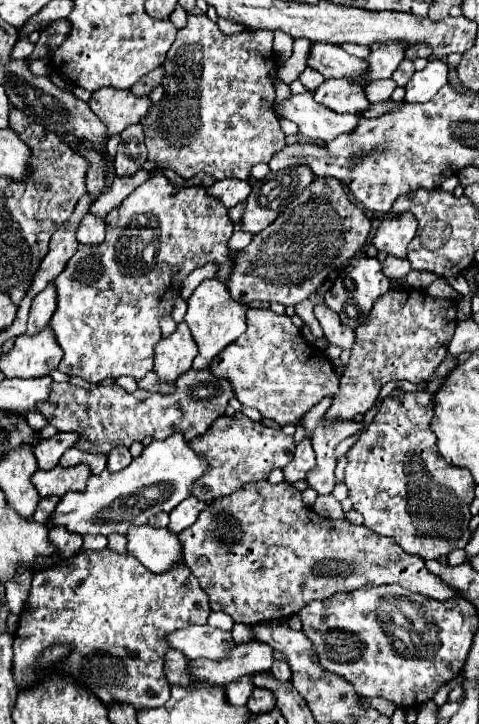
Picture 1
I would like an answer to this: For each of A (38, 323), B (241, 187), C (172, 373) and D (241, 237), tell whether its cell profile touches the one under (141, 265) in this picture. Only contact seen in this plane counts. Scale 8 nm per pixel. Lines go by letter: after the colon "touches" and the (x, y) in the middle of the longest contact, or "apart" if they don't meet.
A: touches (56, 302)
B: touches (218, 199)
C: touches (153, 353)
D: touches (229, 244)

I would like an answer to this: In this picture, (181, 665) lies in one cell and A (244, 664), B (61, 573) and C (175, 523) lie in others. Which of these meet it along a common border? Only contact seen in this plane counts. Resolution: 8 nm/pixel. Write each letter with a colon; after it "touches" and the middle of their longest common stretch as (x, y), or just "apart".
A: touches (190, 672)
B: touches (163, 667)
C: apart

